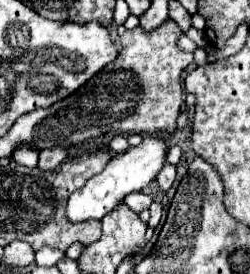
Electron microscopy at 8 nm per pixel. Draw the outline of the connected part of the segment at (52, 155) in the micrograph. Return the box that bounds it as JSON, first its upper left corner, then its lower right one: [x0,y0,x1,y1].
[39,146,67,170]

